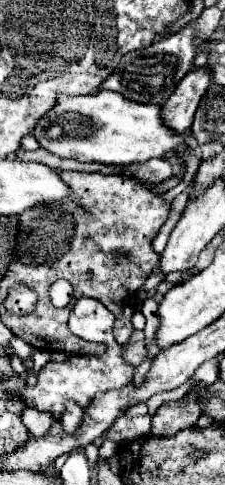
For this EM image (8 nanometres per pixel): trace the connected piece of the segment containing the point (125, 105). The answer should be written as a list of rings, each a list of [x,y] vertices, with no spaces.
[[[99,90],[95,94],[61,98],[61,102],[57,102],[41,122],[37,122],[33,134],[45,150],[59,158],[127,166],[151,158],[163,158],[167,152],[175,152],[185,144],[185,134],[169,128],[163,122],[161,112],[161,106],[133,102],[123,94]]]

